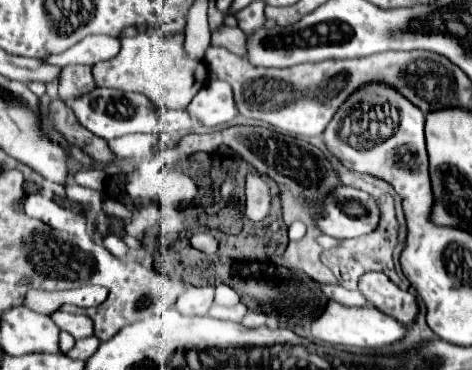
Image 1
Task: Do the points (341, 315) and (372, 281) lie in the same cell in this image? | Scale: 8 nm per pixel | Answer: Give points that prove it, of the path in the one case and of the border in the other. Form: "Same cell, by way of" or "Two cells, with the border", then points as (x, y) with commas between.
Two cells, with the border (368, 305), (378, 308), (383, 314), (395, 318), (395, 320), (398, 320), (406, 327)

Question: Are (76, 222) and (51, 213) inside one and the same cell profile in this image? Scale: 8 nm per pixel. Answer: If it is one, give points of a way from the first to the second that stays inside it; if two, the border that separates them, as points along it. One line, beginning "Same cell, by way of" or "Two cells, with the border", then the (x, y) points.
Same cell, by way of (73, 219)

